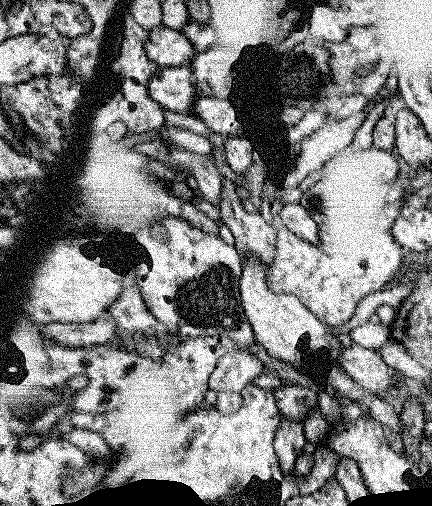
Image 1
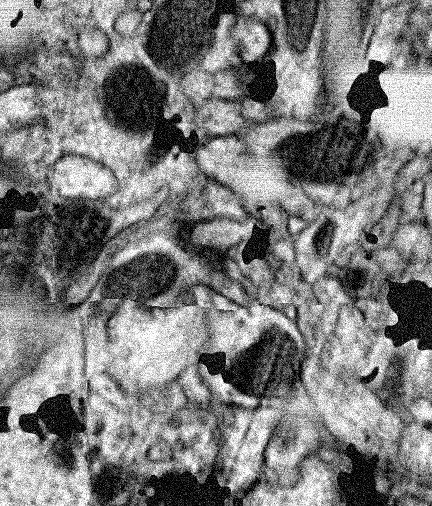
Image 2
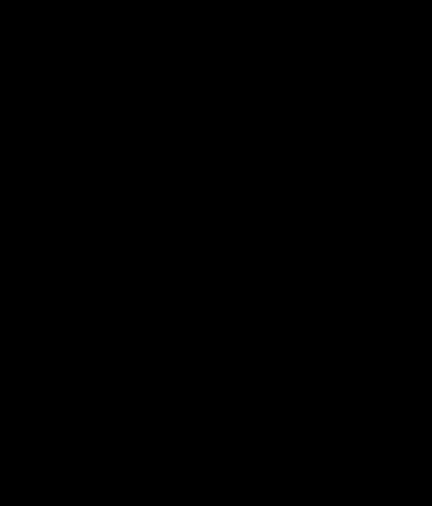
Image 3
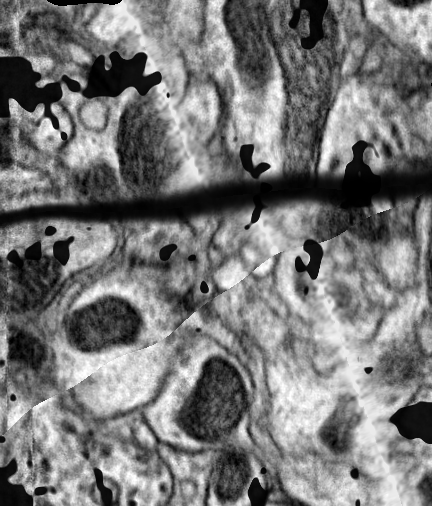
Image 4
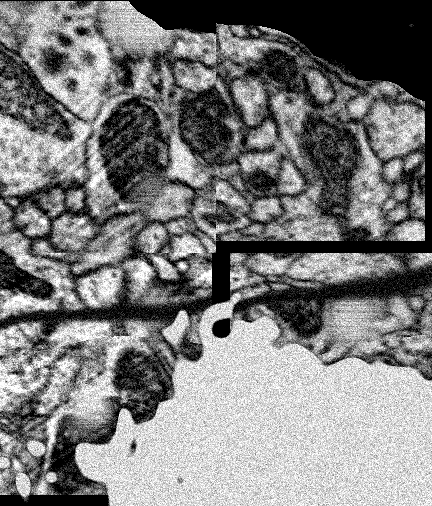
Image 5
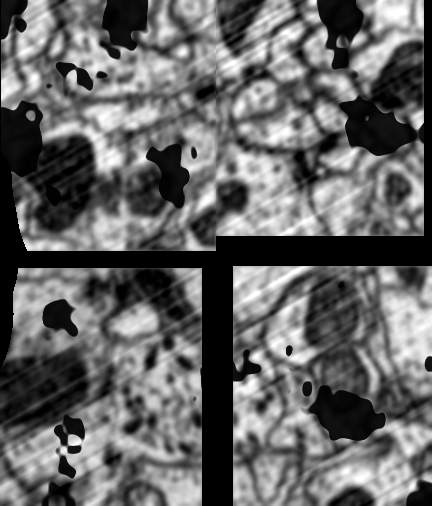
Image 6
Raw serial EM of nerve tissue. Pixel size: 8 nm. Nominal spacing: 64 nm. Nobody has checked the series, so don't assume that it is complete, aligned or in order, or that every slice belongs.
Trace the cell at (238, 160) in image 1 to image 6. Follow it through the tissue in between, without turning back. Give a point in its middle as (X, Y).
(330, 118)

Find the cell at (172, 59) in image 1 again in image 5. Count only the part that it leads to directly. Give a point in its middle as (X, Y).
(71, 233)

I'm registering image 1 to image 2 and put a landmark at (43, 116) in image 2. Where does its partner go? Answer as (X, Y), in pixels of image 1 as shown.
(45, 67)

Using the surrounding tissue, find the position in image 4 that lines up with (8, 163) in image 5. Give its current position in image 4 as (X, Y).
(250, 110)

